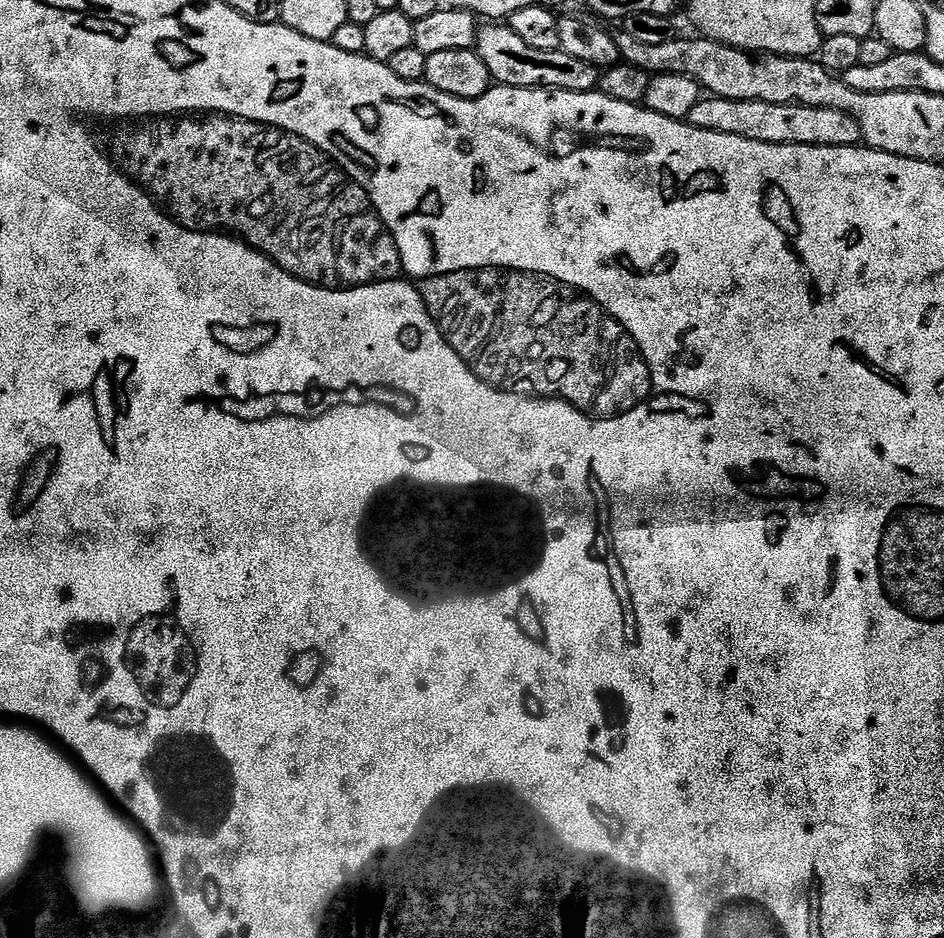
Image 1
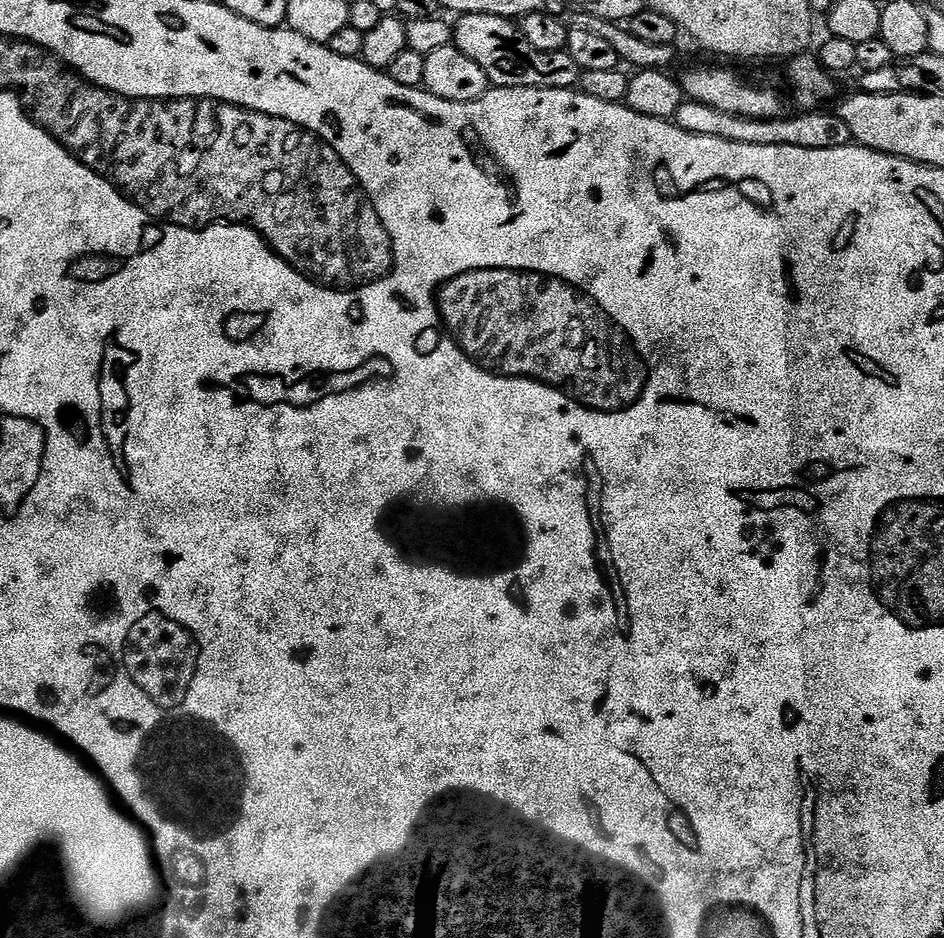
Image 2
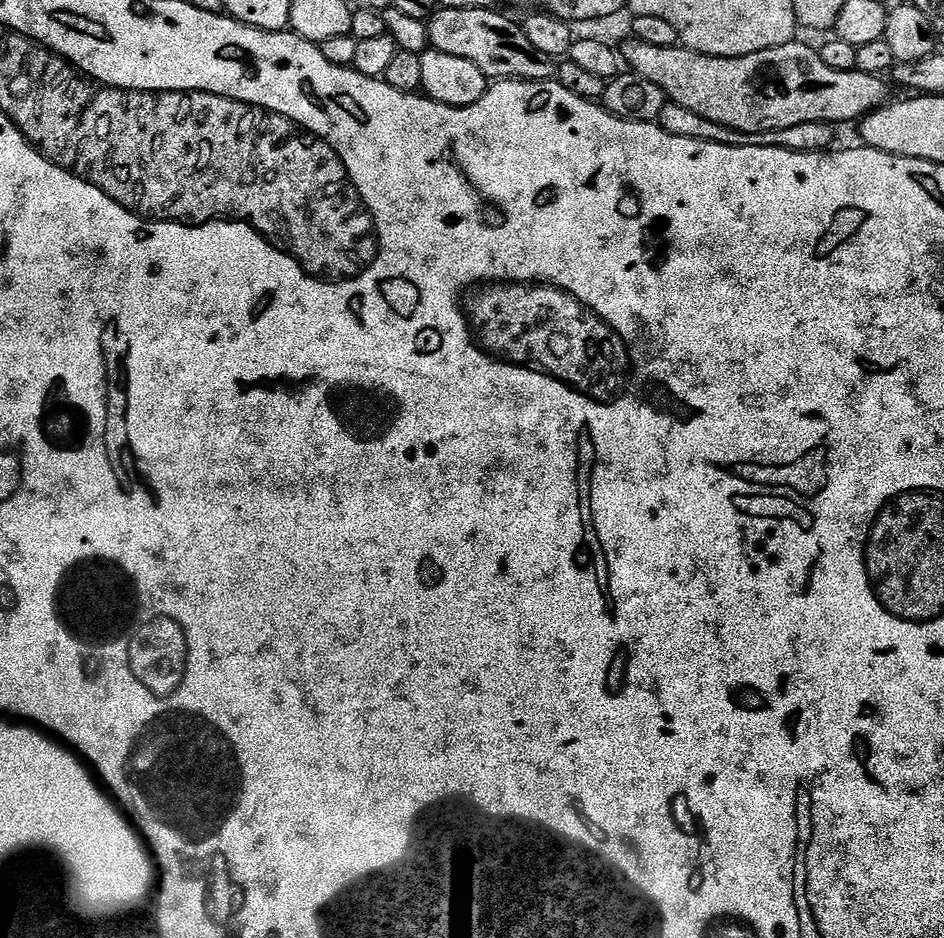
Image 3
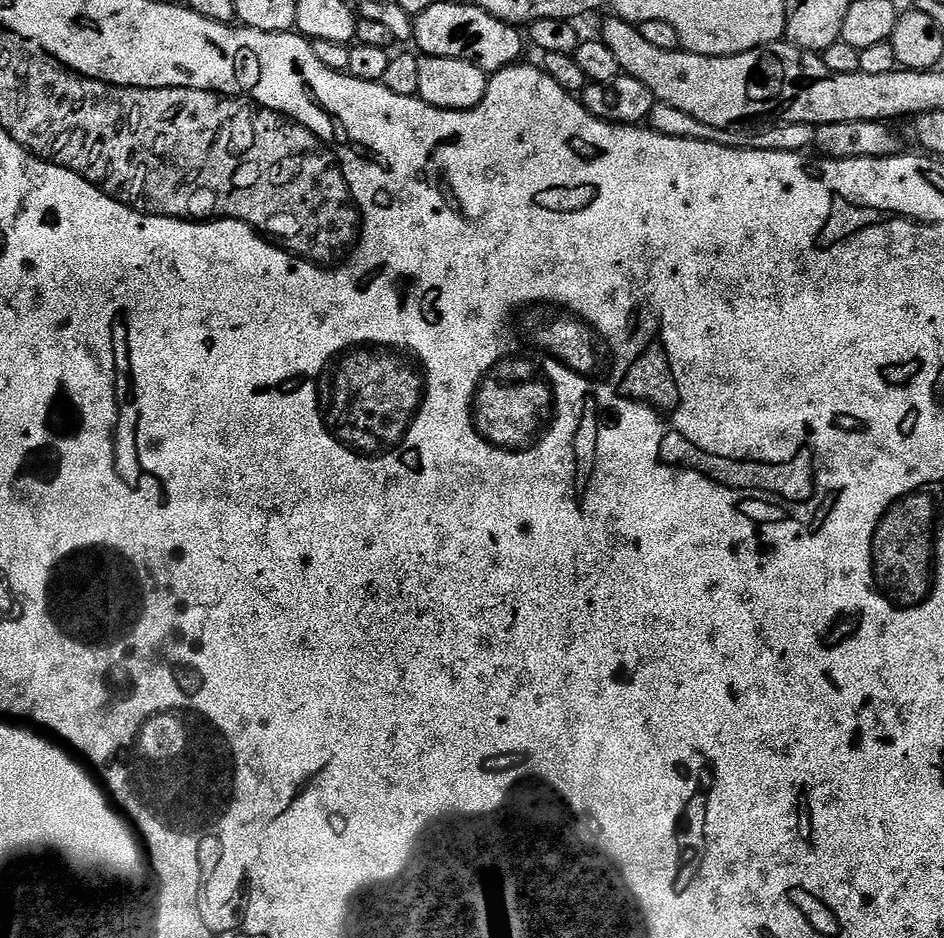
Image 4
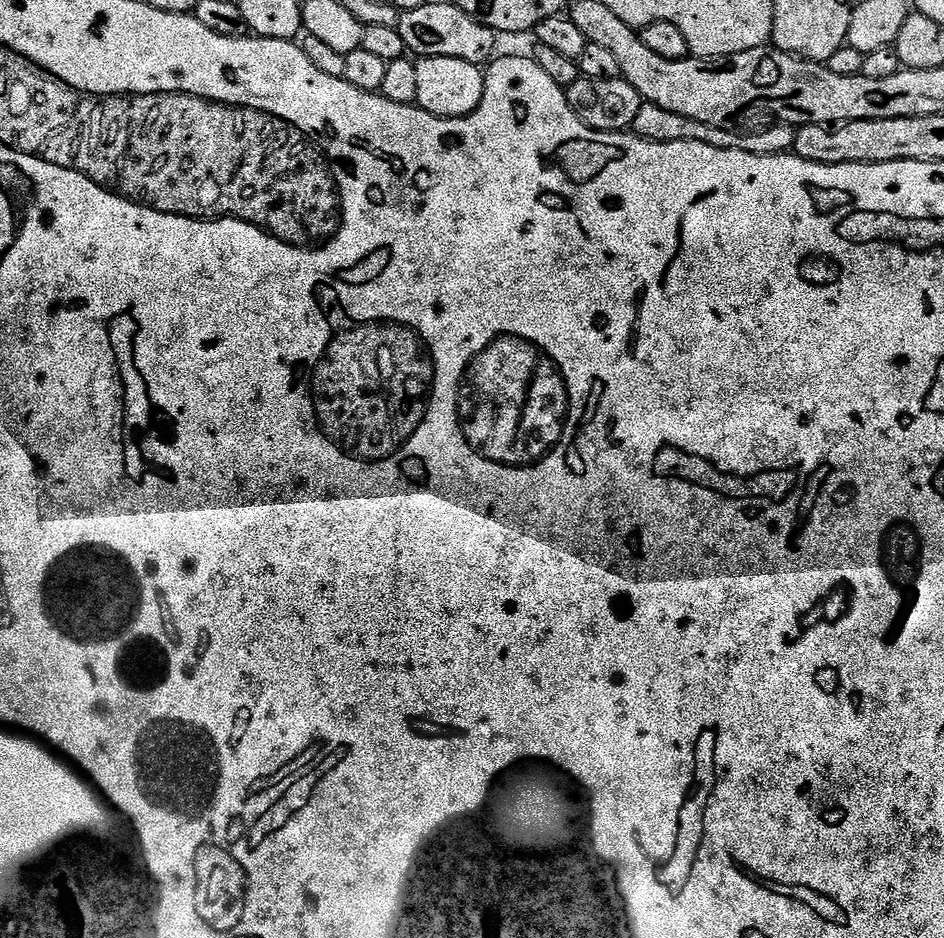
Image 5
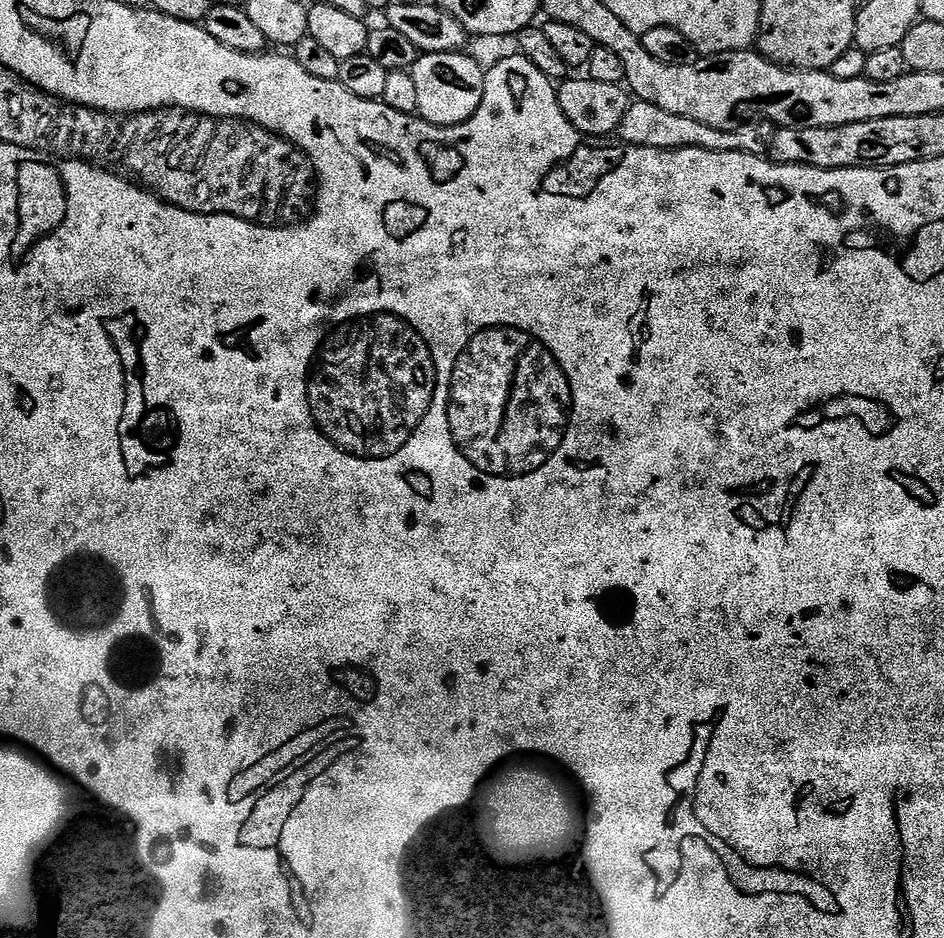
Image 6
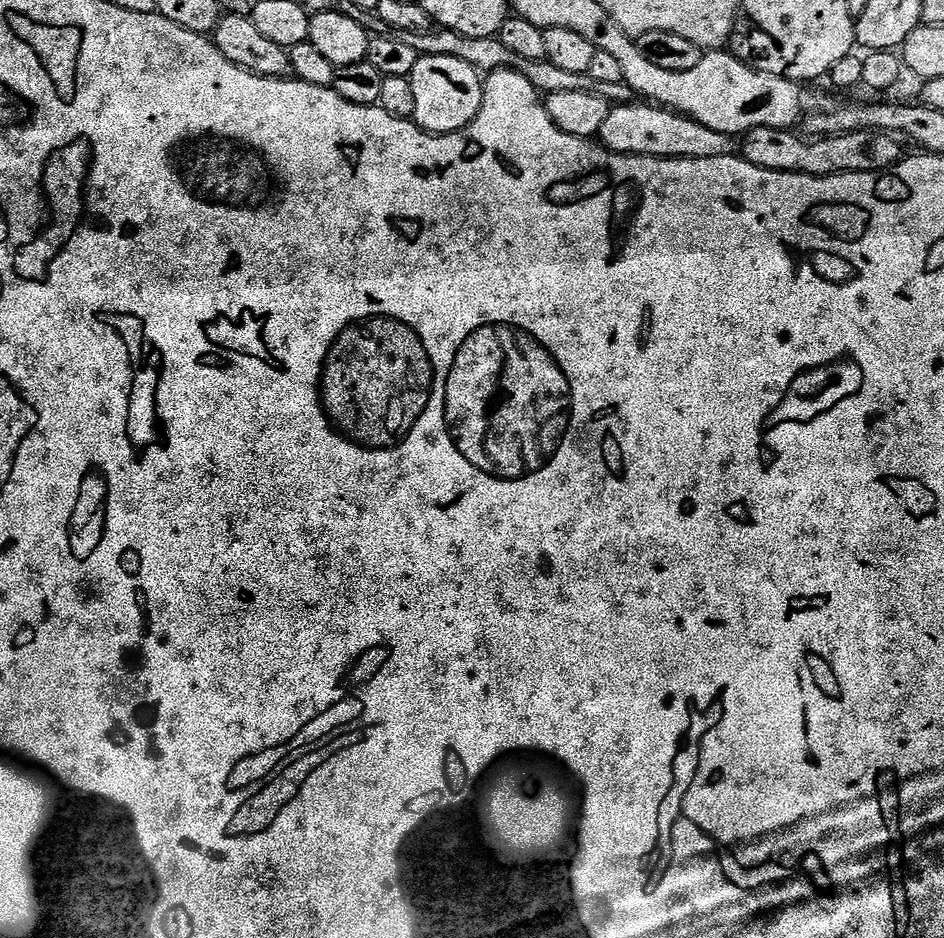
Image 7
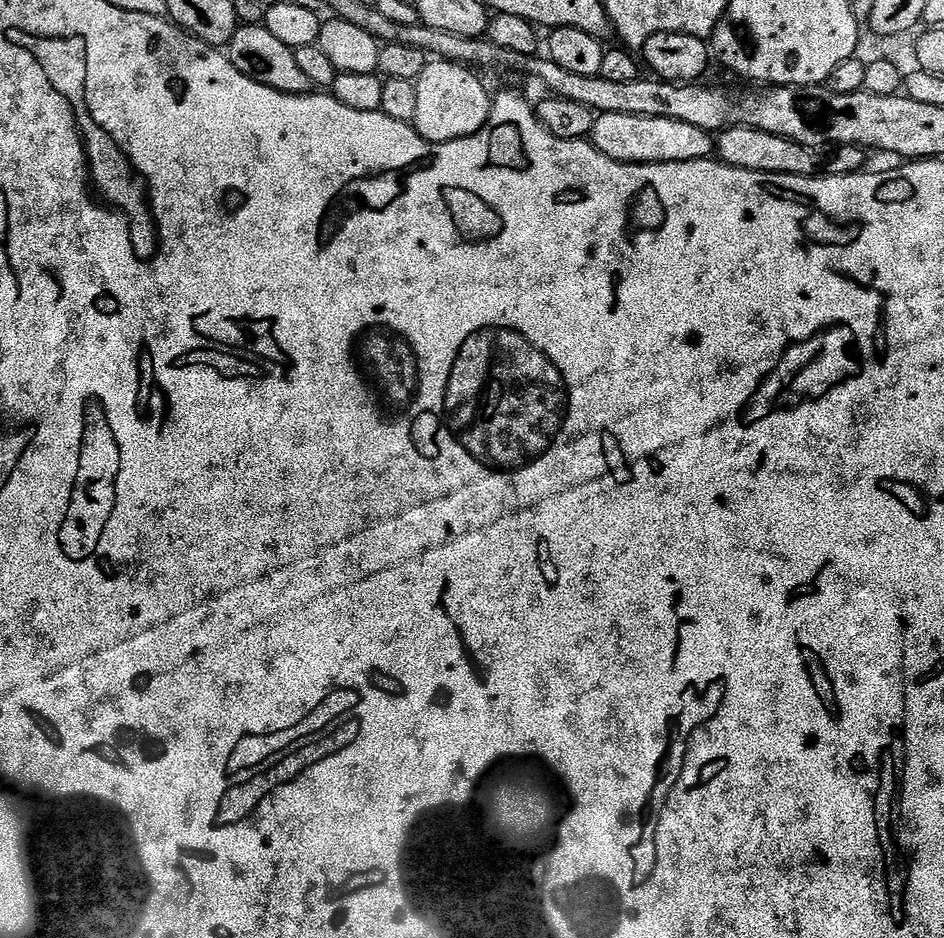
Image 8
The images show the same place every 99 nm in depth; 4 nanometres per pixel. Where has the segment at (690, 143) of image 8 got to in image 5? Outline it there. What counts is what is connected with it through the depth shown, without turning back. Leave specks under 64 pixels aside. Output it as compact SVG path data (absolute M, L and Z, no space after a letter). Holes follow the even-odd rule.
M644 103L638 110L638 116L634 118L631 131L644 140L654 142L682 142L683 140L693 140L694 142L706 142L706 146L718 146L726 150L746 150L746 154L762 154L763 156L779 156L787 153L791 149L796 128L791 124L783 122L773 123L773 128L764 128L761 132L748 132L745 136L739 136L728 128L715 128L706 126L702 122L694 122L690 118L682 118L682 114L673 114L671 110L662 110L662 106L654 106Z

